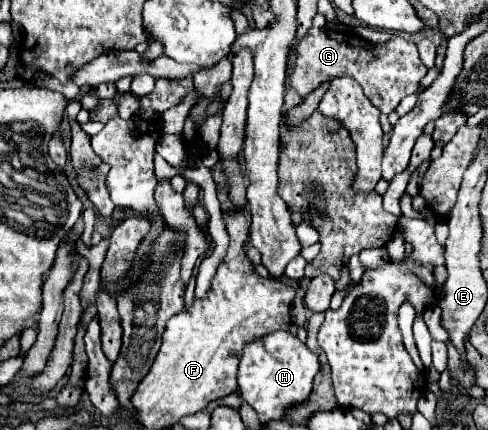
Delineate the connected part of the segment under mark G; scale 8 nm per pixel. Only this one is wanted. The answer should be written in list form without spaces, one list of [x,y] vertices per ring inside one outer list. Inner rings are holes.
[[[311,27],[303,39],[291,41],[289,49],[297,51],[295,65],[287,67],[287,79],[285,85],[289,85],[295,93],[305,97],[315,87],[319,87],[323,81],[329,81],[333,77],[353,77],[365,91],[367,99],[381,111],[391,113],[399,105],[399,101],[405,95],[417,93],[421,79],[427,75],[427,67],[421,63],[417,45],[395,35],[387,43],[373,45],[365,41],[363,37],[351,35],[341,29],[317,29]],[[381,71],[387,73],[391,79],[381,79]]]

